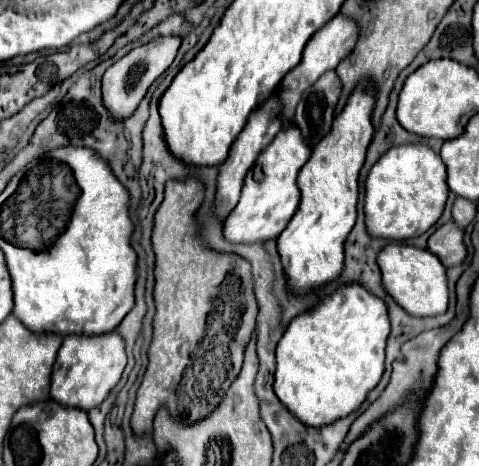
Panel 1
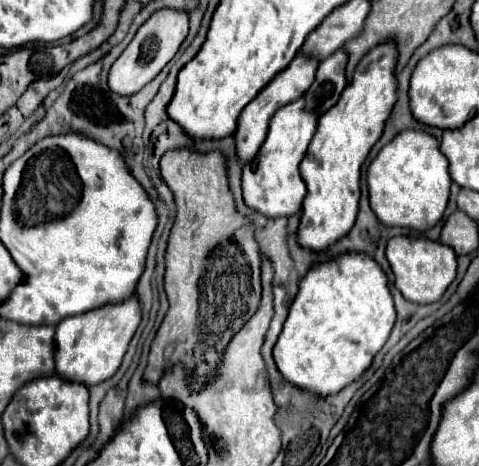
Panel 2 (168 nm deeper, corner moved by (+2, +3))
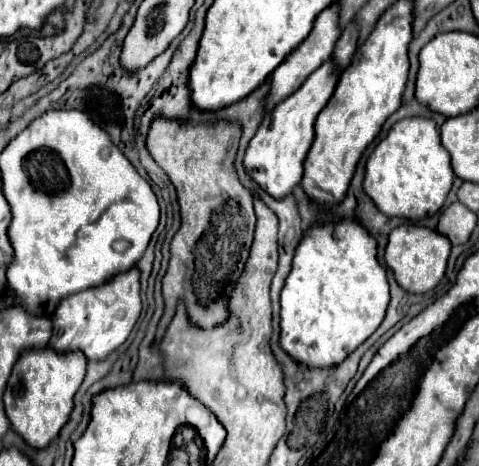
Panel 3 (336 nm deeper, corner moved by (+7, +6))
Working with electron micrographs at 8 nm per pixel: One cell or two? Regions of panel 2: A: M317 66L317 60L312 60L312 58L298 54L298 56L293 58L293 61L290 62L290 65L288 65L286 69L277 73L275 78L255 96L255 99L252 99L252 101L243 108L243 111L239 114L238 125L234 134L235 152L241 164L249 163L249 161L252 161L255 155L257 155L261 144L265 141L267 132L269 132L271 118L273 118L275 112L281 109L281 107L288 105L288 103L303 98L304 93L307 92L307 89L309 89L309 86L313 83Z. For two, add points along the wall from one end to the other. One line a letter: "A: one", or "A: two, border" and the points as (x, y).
A: one

